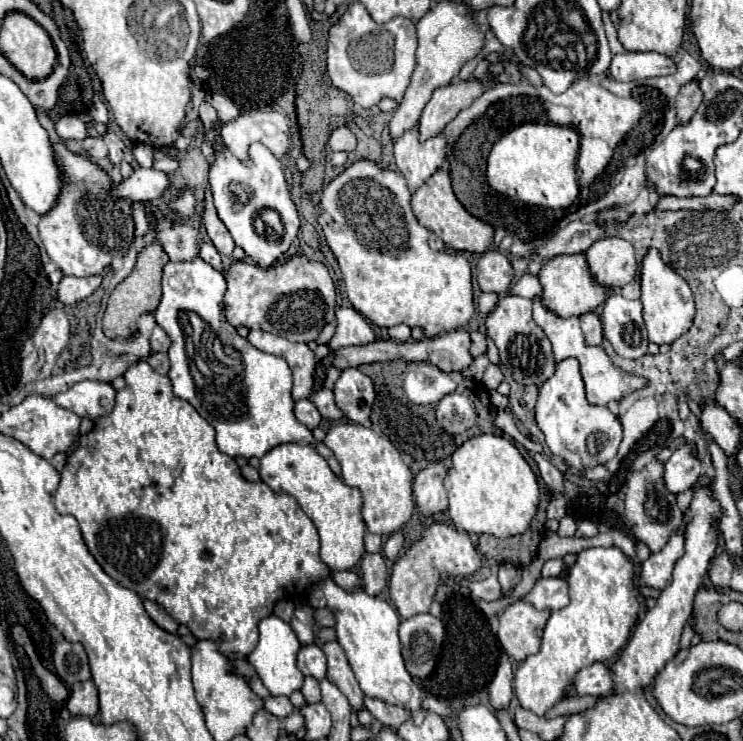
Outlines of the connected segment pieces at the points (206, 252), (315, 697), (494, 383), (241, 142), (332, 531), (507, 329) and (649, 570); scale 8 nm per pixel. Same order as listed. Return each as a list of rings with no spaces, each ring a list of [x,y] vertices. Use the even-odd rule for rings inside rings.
[[[204,242],[204,244],[200,246],[200,258],[202,258],[204,262],[208,262],[214,270],[224,272],[224,266],[222,266],[222,256],[218,254],[218,250],[214,248],[214,244],[212,244],[212,242]]]
[[[306,676],[304,678],[304,684],[302,684],[302,694],[306,698],[306,702],[314,704],[314,702],[320,702],[320,686],[318,686],[318,680],[312,678],[312,676]]]
[[[490,364],[488,368],[486,368],[486,372],[484,372],[484,378],[482,378],[482,382],[486,384],[486,388],[498,388],[498,384],[502,382],[502,372],[500,372],[500,368],[496,366],[496,364]]]
[[[252,110],[224,124],[222,138],[240,160],[246,160],[248,146],[254,142],[268,146],[274,156],[282,158],[288,146],[288,122],[286,116],[280,112]]]
[[[280,444],[260,458],[258,472],[262,482],[266,482],[276,494],[290,494],[298,500],[300,508],[314,522],[320,534],[320,558],[328,568],[352,570],[362,560],[366,552],[366,526],[360,516],[362,494],[358,492],[358,488],[350,488],[340,478],[336,478],[314,446]]]
[[[502,296],[496,308],[486,316],[486,336],[494,340],[500,350],[500,364],[512,372],[514,382],[522,386],[542,386],[556,370],[552,346],[540,326],[532,320],[532,300],[520,296]]]
[[[682,528],[674,532],[672,540],[662,548],[658,554],[652,554],[644,564],[640,572],[640,584],[648,588],[662,590],[666,584],[670,584],[670,576],[674,570],[674,564],[682,556]]]

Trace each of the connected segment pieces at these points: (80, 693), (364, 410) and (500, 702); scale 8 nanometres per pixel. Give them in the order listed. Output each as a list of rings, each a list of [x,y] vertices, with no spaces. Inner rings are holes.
[[[92,680],[78,682],[72,686],[66,708],[74,716],[96,716],[98,714],[98,690]]]
[[[358,368],[342,370],[340,378],[334,384],[334,400],[346,418],[356,424],[366,422],[374,402],[372,380]]]
[[[502,654],[500,666],[490,684],[490,702],[496,710],[500,710],[500,708],[508,708],[510,700],[512,700],[512,664],[510,658]]]

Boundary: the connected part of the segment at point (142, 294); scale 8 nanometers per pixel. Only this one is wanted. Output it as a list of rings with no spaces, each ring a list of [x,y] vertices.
[[[154,240],[150,246],[146,246],[136,260],[136,266],[130,276],[126,276],[110,294],[106,314],[104,314],[104,332],[110,338],[126,338],[136,332],[136,320],[144,312],[154,312],[158,306],[158,300],[162,296],[160,280],[162,280],[162,268],[168,262],[168,256],[164,248]]]

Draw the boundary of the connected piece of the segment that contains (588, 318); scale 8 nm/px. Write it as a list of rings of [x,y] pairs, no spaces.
[[[594,312],[584,314],[584,336],[590,346],[600,346],[604,336],[600,332],[600,316]]]

